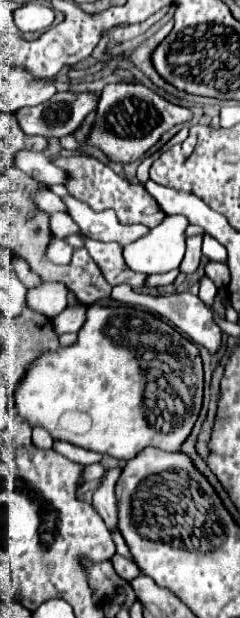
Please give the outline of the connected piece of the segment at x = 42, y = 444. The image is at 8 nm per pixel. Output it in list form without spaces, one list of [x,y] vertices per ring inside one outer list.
[[[35,428],[35,430],[33,430],[33,444],[35,444],[39,450],[49,450],[49,448],[53,446],[53,438],[51,438],[47,432],[43,432],[41,428]]]

